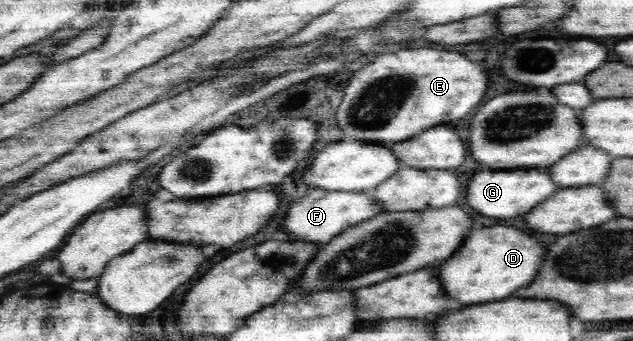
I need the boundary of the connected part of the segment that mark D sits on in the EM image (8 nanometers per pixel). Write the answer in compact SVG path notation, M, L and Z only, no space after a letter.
M484 227L470 233L464 247L458 249L456 255L452 255L438 269L438 277L444 285L444 293L448 294L450 299L460 301L464 306L496 301L512 295L520 287L530 285L542 267L544 253L546 249L536 237L516 227Z

